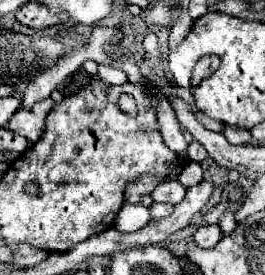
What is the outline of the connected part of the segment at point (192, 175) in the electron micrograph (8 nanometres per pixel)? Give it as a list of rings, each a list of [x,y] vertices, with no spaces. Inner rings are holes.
[[[189,162],[177,178],[185,188],[191,188],[203,180],[203,168],[199,162]]]

